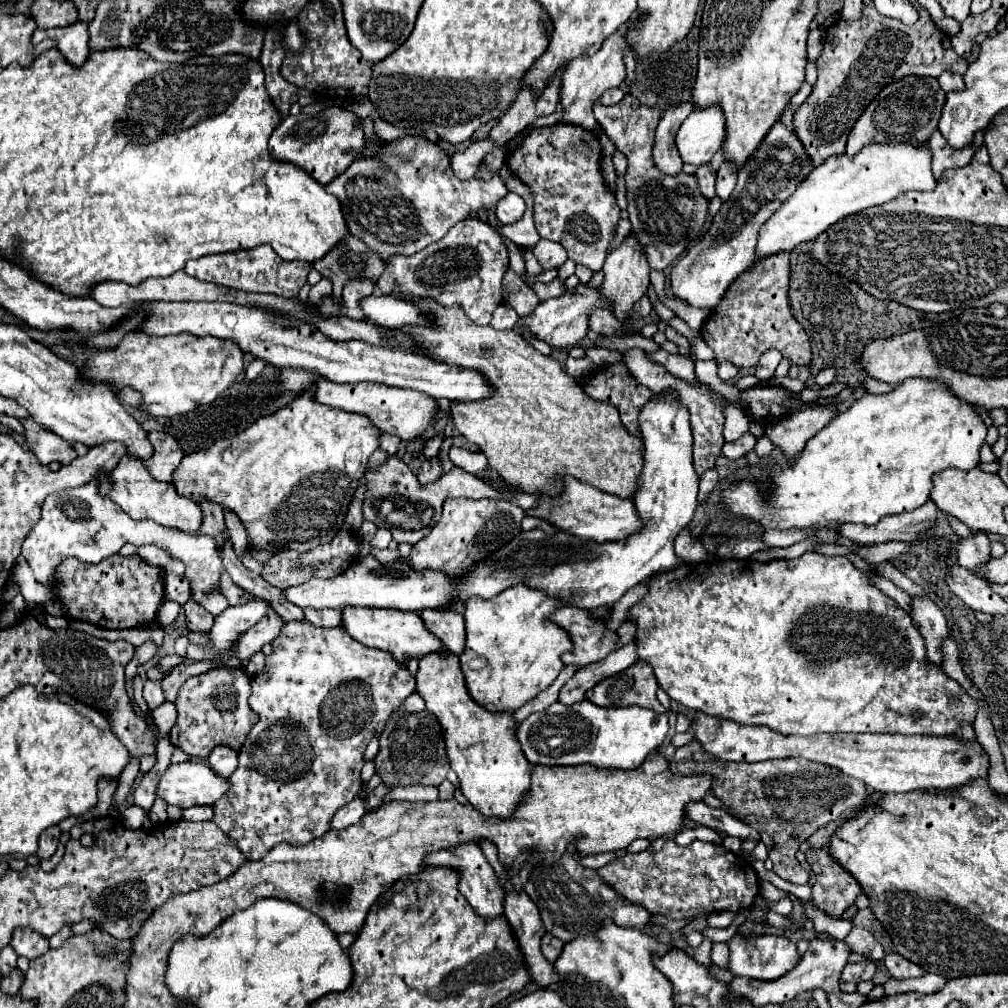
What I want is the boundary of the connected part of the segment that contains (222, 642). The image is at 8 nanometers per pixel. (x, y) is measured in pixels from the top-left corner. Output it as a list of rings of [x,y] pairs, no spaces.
[[[254,597],[242,605],[228,607],[224,613],[220,613],[220,617],[216,617],[216,621],[210,629],[212,647],[200,649],[196,645],[188,645],[188,657],[196,659],[196,661],[218,659],[224,663],[224,667],[232,667],[232,669],[242,667],[240,659],[236,659],[230,653],[230,647],[240,633],[244,633],[252,625],[256,625],[256,621],[260,621],[270,609],[272,609],[272,603],[262,597]]]

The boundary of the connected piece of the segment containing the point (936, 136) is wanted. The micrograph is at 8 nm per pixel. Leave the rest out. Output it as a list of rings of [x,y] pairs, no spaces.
[[[938,131],[932,133],[932,137],[926,143],[926,147],[932,153],[932,173],[934,173],[934,179],[940,181],[942,175],[944,175],[944,171],[968,165],[972,161],[974,151],[982,145],[982,141],[984,141],[984,131],[976,133],[976,141],[972,143],[972,147],[952,149],[952,147],[948,147],[948,143],[944,141],[944,137]]]

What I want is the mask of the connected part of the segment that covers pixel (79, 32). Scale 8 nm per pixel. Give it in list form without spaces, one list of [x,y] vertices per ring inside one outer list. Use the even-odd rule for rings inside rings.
[[[80,21],[76,25],[70,25],[64,29],[44,29],[44,31],[36,29],[32,35],[32,43],[40,43],[46,37],[56,41],[56,49],[74,67],[80,67],[90,55],[90,51],[88,51],[88,25],[84,25]]]

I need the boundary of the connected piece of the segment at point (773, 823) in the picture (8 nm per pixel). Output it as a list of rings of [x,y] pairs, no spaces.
[[[696,739],[676,749],[670,765],[672,771],[680,775],[688,773],[712,775],[714,777],[712,793],[732,809],[730,811],[732,815],[752,825],[760,833],[764,845],[768,847],[768,855],[774,861],[774,873],[790,883],[808,883],[808,873],[794,857],[798,847],[822,825],[862,805],[868,795],[864,781],[844,777],[840,769],[834,769],[830,765],[804,761],[802,757],[760,761],[752,765],[734,761],[716,761],[710,757],[710,753],[706,753],[706,749],[700,747]]]

